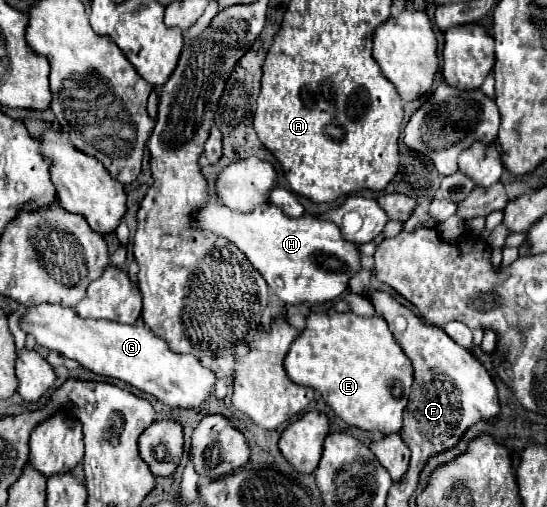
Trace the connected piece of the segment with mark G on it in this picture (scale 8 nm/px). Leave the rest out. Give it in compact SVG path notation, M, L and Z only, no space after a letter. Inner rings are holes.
M39 304L27 308L27 312L19 318L19 328L25 334L31 334L37 346L77 360L83 368L95 374L123 380L141 392L157 396L167 406L197 408L209 398L217 380L215 374L199 362L199 358L171 352L167 342L155 336L147 326L125 326L111 320L83 320L77 318L73 308Z

